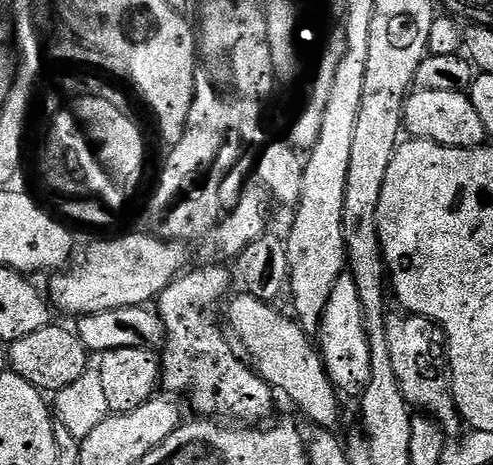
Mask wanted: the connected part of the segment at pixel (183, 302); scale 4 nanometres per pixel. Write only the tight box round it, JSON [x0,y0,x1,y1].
[156,265,276,423]

